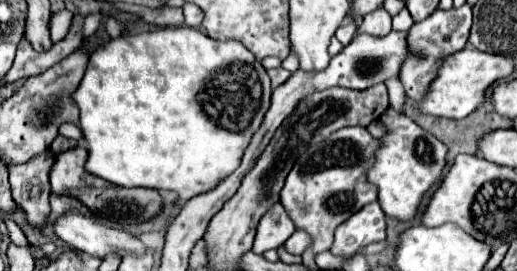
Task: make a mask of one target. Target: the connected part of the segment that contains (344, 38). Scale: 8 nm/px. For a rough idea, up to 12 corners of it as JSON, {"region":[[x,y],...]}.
{"region":[[354,22],[342,24],[336,38],[346,46],[356,34]]}

